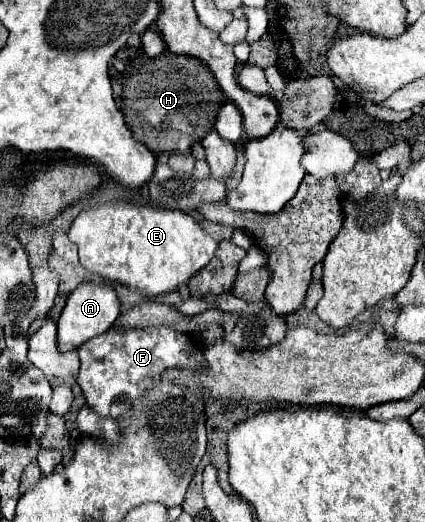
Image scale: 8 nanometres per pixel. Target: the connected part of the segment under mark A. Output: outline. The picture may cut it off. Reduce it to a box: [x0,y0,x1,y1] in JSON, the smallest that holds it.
[57,282,119,352]

